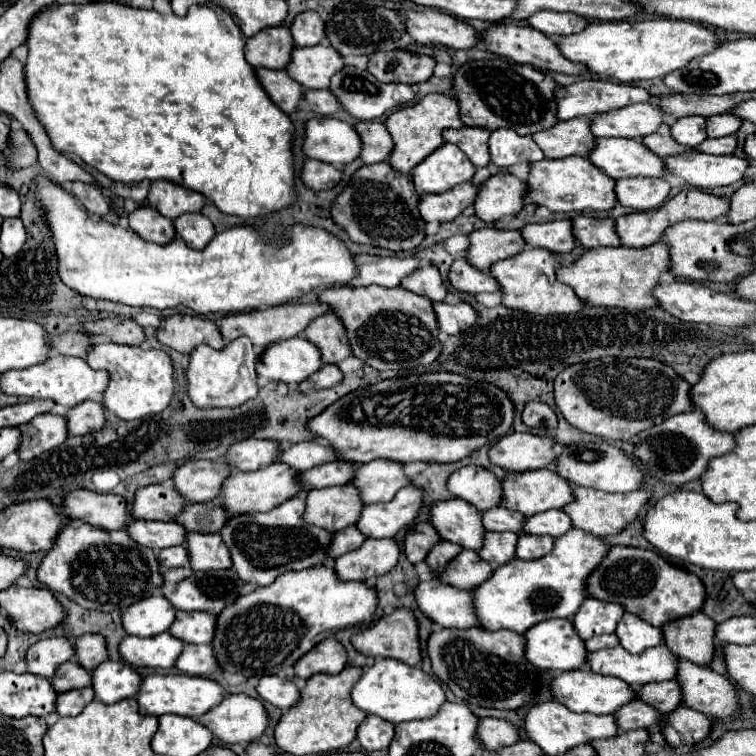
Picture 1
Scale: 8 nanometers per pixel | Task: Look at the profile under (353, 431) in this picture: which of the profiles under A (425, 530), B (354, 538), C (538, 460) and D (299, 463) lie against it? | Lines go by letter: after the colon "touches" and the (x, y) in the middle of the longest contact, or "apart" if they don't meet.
A: apart
B: apart
C: touches (499, 438)
D: touches (329, 445)

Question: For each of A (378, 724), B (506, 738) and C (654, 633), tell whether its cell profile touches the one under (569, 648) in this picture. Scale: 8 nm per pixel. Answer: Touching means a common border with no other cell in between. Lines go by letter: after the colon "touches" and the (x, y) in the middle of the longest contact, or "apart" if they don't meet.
A: apart
B: apart
C: apart

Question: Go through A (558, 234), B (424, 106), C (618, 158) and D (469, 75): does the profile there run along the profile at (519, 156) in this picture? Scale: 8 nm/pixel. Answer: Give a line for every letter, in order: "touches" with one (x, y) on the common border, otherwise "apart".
A: apart
B: apart
C: apart
D: touches (512, 130)

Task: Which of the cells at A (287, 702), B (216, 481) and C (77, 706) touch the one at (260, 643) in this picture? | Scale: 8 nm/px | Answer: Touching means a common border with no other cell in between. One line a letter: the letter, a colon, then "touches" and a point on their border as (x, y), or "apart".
A: touches (272, 674)
B: apart
C: apart

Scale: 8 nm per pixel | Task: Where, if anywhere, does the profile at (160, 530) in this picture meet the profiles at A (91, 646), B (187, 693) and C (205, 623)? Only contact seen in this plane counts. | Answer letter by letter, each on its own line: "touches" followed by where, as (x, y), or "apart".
A: apart
B: apart
C: apart

